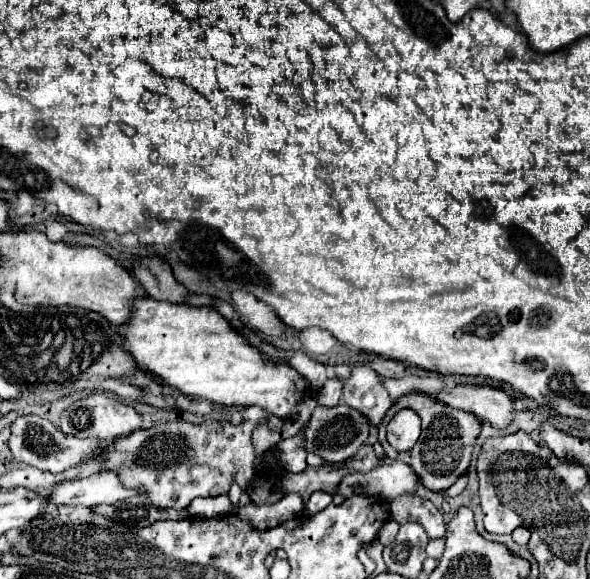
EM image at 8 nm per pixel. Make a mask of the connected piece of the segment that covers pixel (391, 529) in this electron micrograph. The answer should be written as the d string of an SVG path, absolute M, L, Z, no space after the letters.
M390 519L390 521L388 521L388 525L382 529L382 533L378 533L378 541L380 541L380 543L384 543L384 545L388 545L388 543L396 537L398 527L400 527L400 525L398 525L394 519Z

